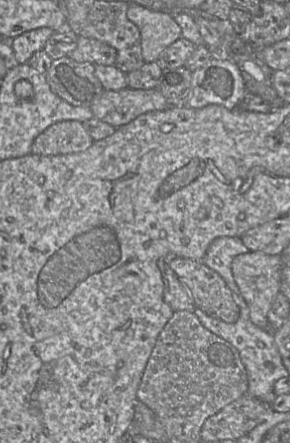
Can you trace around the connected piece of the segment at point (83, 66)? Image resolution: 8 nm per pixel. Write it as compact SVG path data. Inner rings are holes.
M64 56L52 61L46 73L47 82L56 95L71 105L90 107L104 91L95 75L95 66Z

